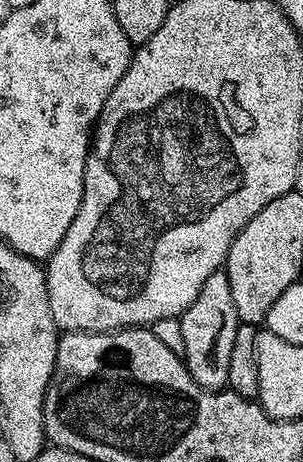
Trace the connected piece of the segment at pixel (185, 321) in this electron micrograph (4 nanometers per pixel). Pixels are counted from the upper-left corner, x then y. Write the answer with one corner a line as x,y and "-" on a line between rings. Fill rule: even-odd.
226,269
214,270
201,284
201,292
193,304
179,318
181,333
185,335
185,352
182,359
187,363
189,372
197,384
207,390
221,390
227,386
229,376
229,355
233,349
233,336
237,336
240,320
237,308
233,308
233,288
229,288

